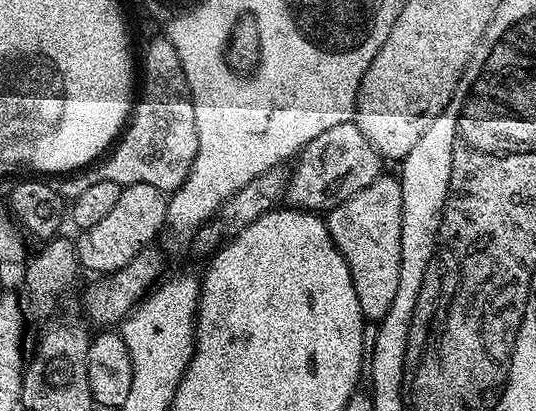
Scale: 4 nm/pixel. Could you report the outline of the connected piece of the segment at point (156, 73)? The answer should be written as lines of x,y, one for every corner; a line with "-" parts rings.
160,35
144,49
144,86
141,89
139,86
138,100
131,110
130,120
114,148
103,158
104,165
96,163
65,176
61,180
64,182
58,185
58,192
61,197
71,199
82,195
82,191
94,183
109,181
122,187
150,183
150,187
158,187
171,195
186,183
186,175
190,175
190,167
194,167
197,155
198,123
194,123
194,103
186,83
186,71
182,71
174,43
170,43
167,36

